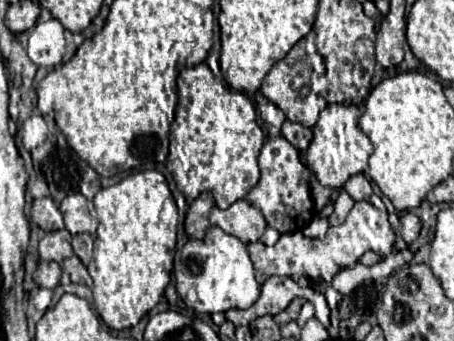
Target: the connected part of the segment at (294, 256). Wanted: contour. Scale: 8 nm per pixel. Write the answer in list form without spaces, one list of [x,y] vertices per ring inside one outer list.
[[[362,200],[354,204],[354,208],[350,210],[350,214],[340,226],[330,226],[322,240],[308,238],[302,232],[286,232],[278,238],[274,246],[254,242],[248,244],[246,248],[254,264],[258,284],[262,284],[266,278],[276,274],[290,276],[294,282],[298,282],[298,278],[302,276],[308,276],[310,280],[324,280],[330,284],[338,272],[346,268],[354,268],[354,264],[364,252],[372,250],[380,256],[386,256],[392,252],[392,244],[394,244],[394,232],[388,222],[388,212],[380,212],[370,202]]]

